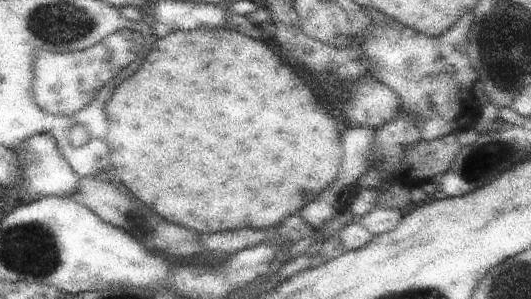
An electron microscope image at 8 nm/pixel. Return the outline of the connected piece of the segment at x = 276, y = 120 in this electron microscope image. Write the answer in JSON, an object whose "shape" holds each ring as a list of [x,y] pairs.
{"shape":[[[201,27],[190,31],[177,29],[165,37],[158,38],[146,56],[141,68],[116,86],[105,108],[109,120],[107,144],[111,150],[110,158],[115,166],[115,174],[119,176],[123,186],[127,186],[131,194],[145,202],[145,206],[151,206],[151,210],[155,210],[165,220],[195,229],[197,233],[203,235],[247,227],[268,229],[276,227],[287,217],[298,213],[337,180],[344,152],[342,134],[335,116],[295,74],[293,70],[295,67],[277,55],[272,45],[265,42],[265,39],[256,39],[225,28]]]}

